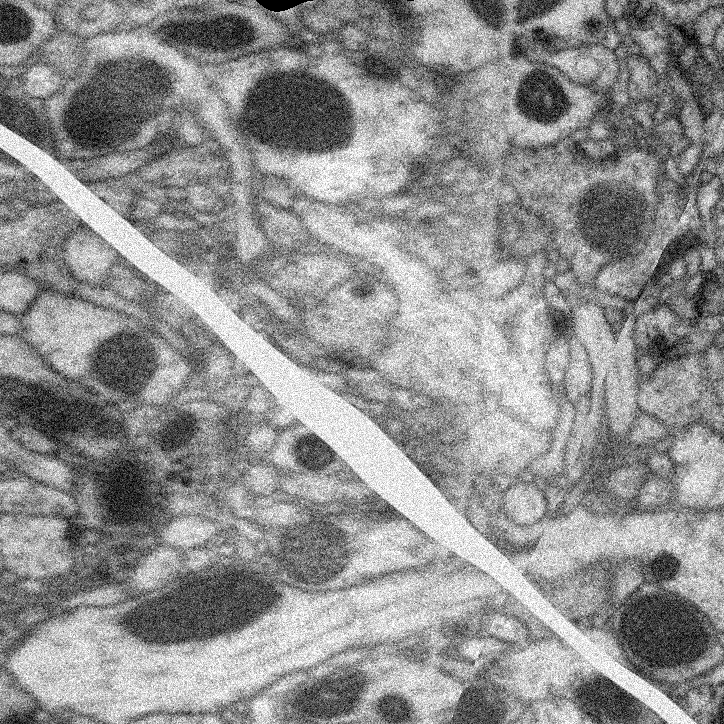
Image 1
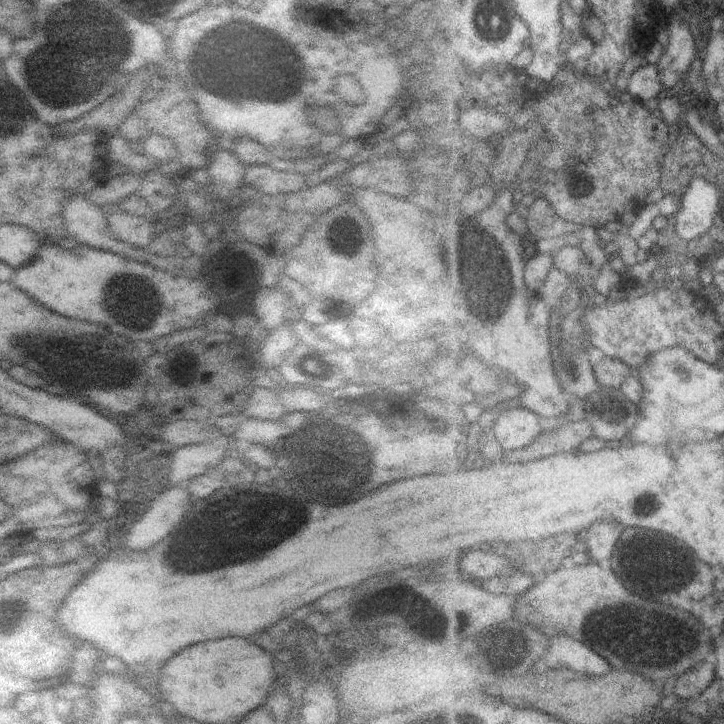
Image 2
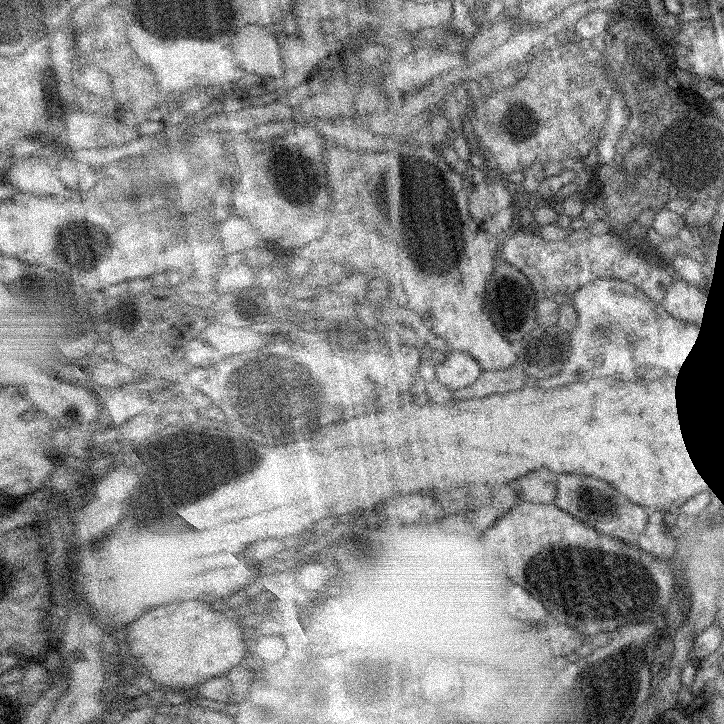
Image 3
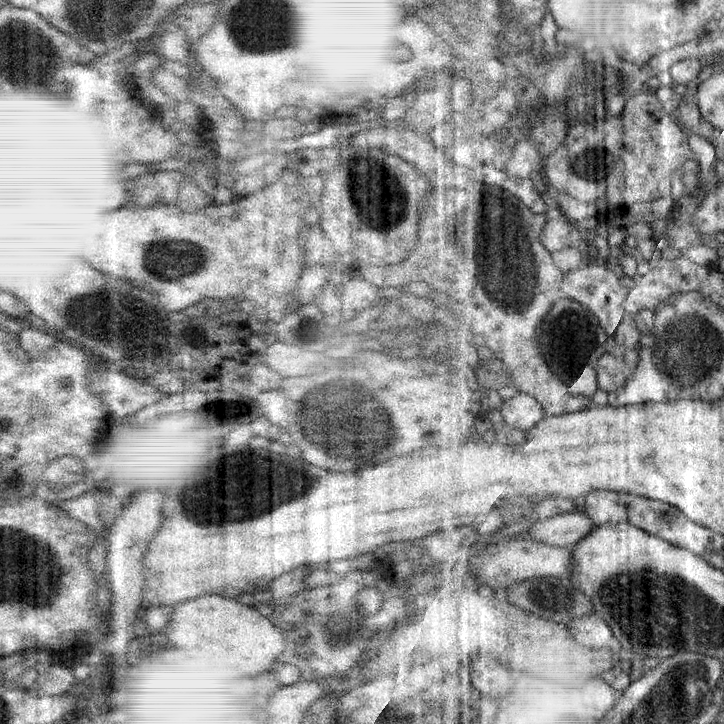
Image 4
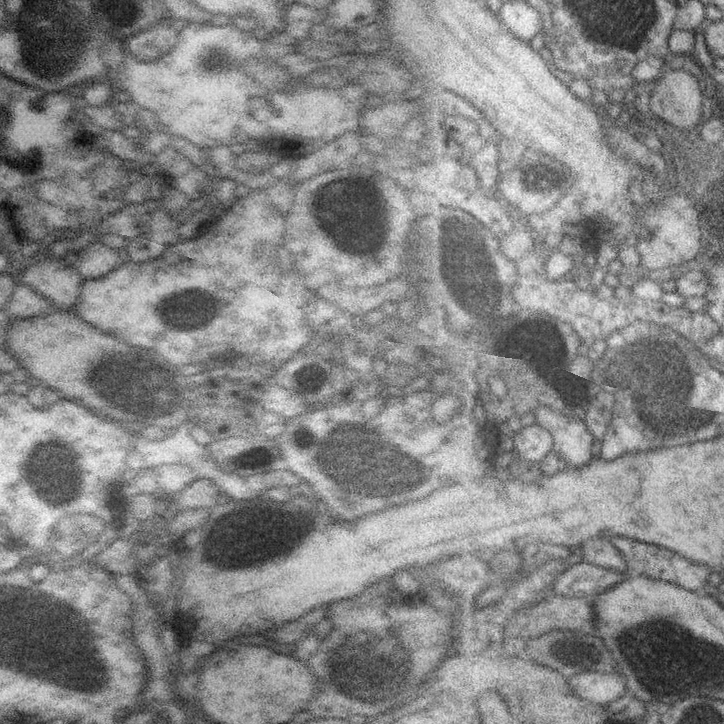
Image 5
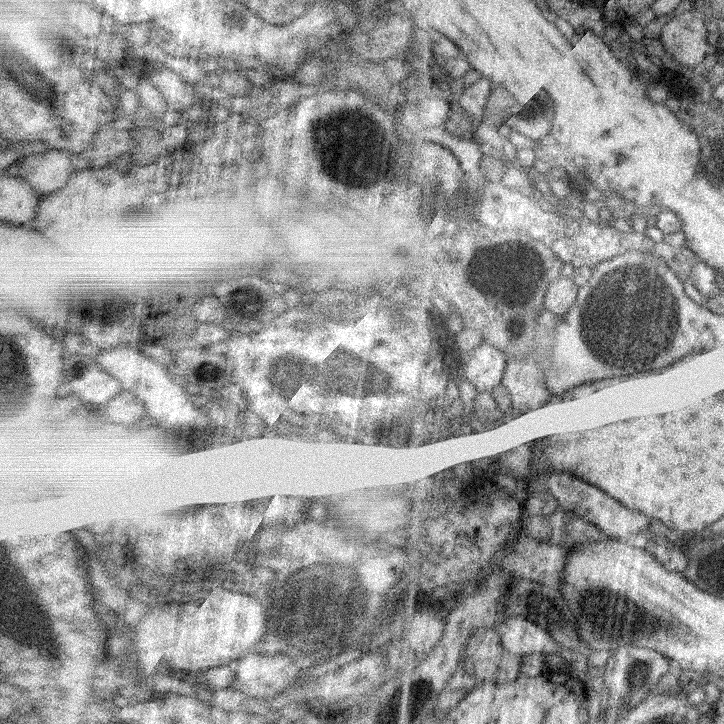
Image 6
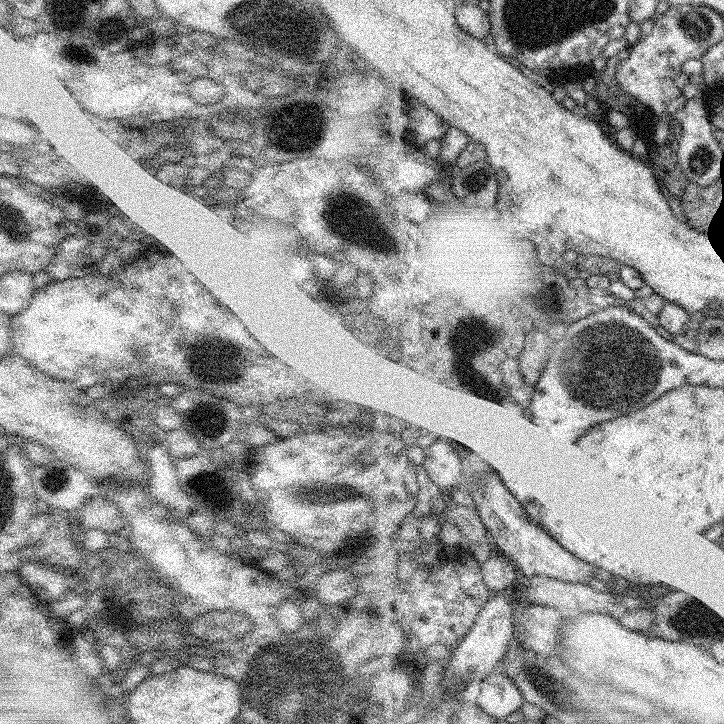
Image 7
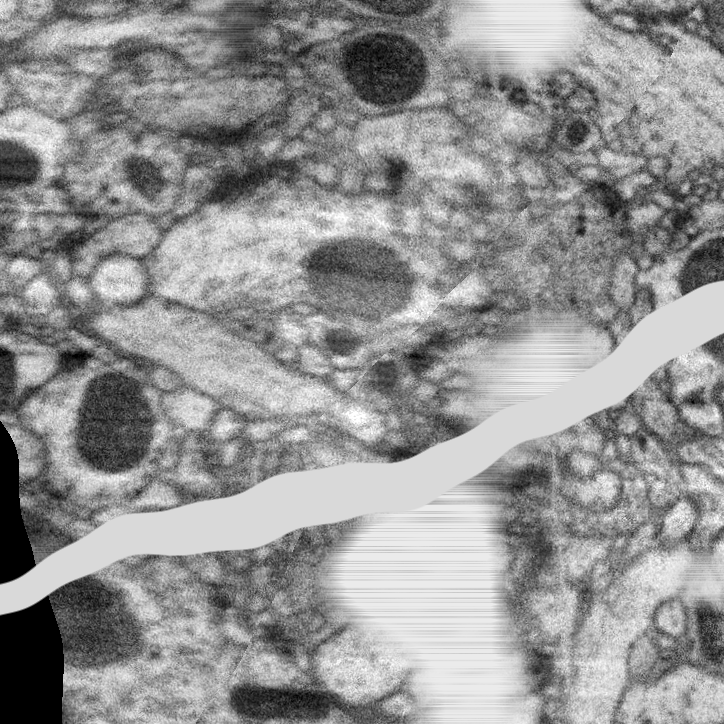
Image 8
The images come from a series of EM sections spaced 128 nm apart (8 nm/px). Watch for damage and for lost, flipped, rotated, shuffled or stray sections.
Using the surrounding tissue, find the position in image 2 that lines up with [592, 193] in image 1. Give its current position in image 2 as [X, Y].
[549, 119]

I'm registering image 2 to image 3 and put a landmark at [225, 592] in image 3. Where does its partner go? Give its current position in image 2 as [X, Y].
[265, 629]

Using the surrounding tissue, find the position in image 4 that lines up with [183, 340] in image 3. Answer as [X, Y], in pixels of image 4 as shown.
[250, 358]

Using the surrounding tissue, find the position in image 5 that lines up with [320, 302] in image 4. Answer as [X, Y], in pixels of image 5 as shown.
[321, 344]

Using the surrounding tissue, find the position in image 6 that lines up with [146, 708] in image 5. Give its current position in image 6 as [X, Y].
[73, 655]

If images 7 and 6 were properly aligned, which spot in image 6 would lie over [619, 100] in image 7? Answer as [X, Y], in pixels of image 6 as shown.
[668, 52]

